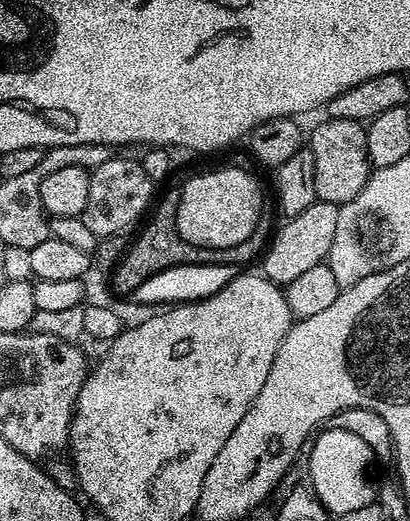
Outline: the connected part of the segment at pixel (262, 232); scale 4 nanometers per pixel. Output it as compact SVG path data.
M172 188L162 199L160 198L157 199L152 213L145 219L145 222L147 221L146 227L139 232L138 239L127 248L126 255L119 260L118 267L115 268L114 275L110 278L110 282L114 285L114 290L118 294L133 295L134 290L140 288L140 284L144 284L144 280L149 280L150 277L156 276L156 272L164 272L168 268L176 268L177 266L233 266L235 268L246 268L249 267L246 265L257 254L259 257L268 245L268 239L272 234L272 226L270 230L269 217L266 216L258 221L258 226L252 232L252 236L248 236L248 240L240 240L240 244L232 244L232 248L204 248L196 244L188 244L188 240L184 240L184 236L180 236L180 232L176 228L174 210L178 207L178 190Z

